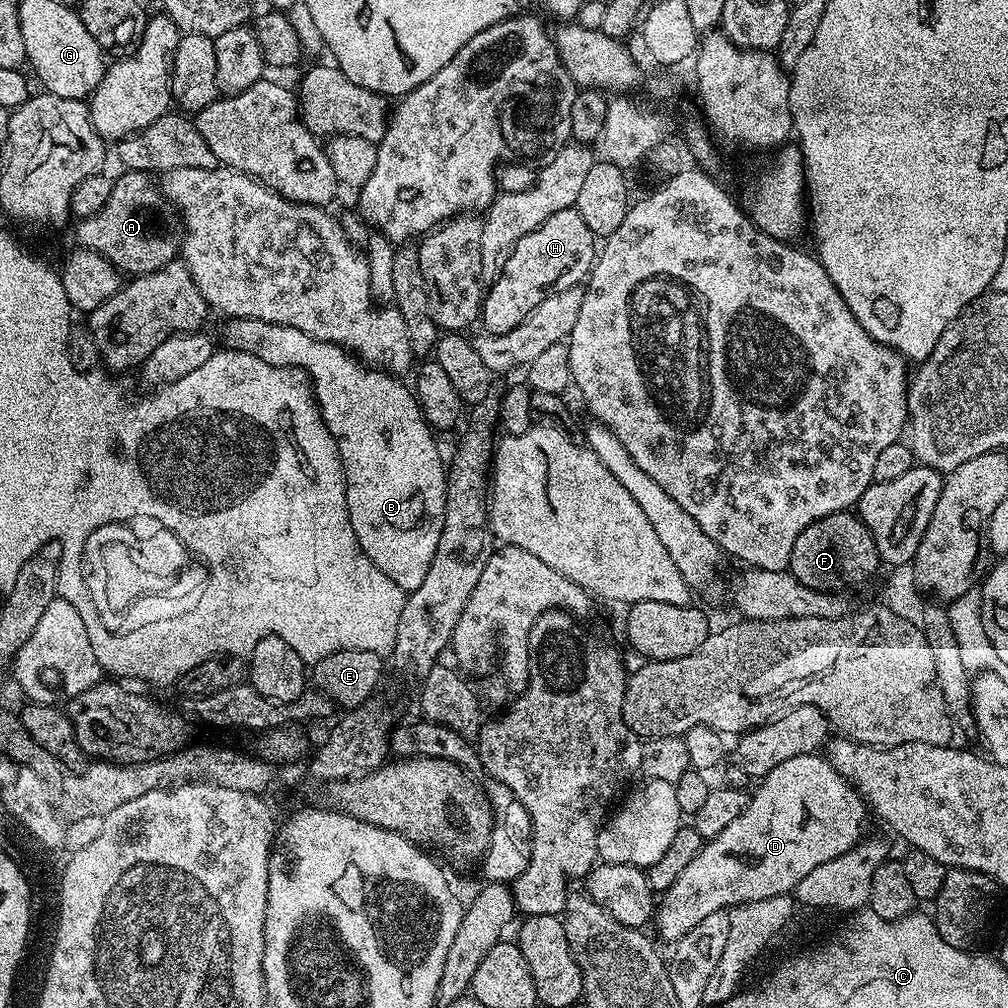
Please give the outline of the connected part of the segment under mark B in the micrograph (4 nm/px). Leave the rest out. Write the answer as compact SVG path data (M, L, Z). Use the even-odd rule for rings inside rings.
M235 318L227 323L224 340L229 349L254 354L270 366L299 368L308 373L320 416L338 446L344 467L348 517L350 526L354 526L358 546L362 546L366 558L370 558L370 562L374 562L374 566L378 566L378 570L382 570L382 574L404 593L417 590L425 581L442 535L446 460L440 457L440 448L432 437L435 436L433 429L424 421L413 389L409 385L407 388L400 381L403 379L387 370L370 370L369 365L339 344L316 340L310 334L302 334L302 330L294 330L294 326Z

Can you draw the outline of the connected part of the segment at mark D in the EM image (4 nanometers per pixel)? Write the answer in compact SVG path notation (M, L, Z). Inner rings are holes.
M802 754L798 758L786 758L786 762L774 766L774 770L766 773L757 784L760 785L757 786L756 793L754 791L751 793L746 810L742 810L742 814L738 814L738 818L734 818L734 822L730 822L730 826L726 826L726 830L722 830L722 834L718 834L713 840L707 841L701 847L700 853L686 866L686 870L682 870L682 874L678 874L674 886L670 886L668 891L659 897L658 907L654 912L654 925L656 924L662 939L669 940L669 942L682 939L690 930L694 930L694 926L698 926L698 922L702 922L702 918L707 918L709 914L731 910L736 905L754 902L756 899L774 898L775 895L791 893L798 886L798 882L802 882L802 878L806 878L806 874L810 874L810 870L822 866L822 862L830 862L834 858L846 854L846 850L850 850L860 843L865 835L864 819L870 816L868 805L857 794L855 788L846 782L846 778L842 778L842 774L838 774L838 770L834 770L832 763L823 755Z

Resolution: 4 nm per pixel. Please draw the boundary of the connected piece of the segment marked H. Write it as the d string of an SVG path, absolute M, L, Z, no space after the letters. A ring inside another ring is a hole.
M576 207L550 214L538 230L526 234L514 246L500 275L487 285L482 305L482 324L488 327L485 329L492 334L514 330L538 302L555 292L577 287L591 273L597 255L598 237L586 226Z

